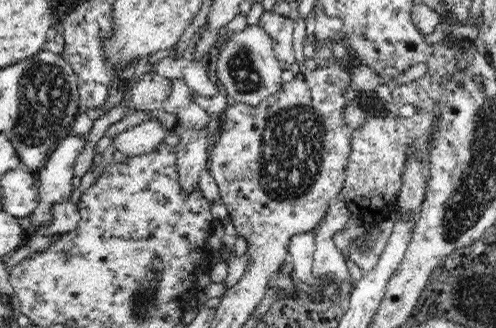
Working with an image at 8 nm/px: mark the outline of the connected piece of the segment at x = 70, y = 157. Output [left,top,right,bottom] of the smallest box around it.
[29,134,88,232]

